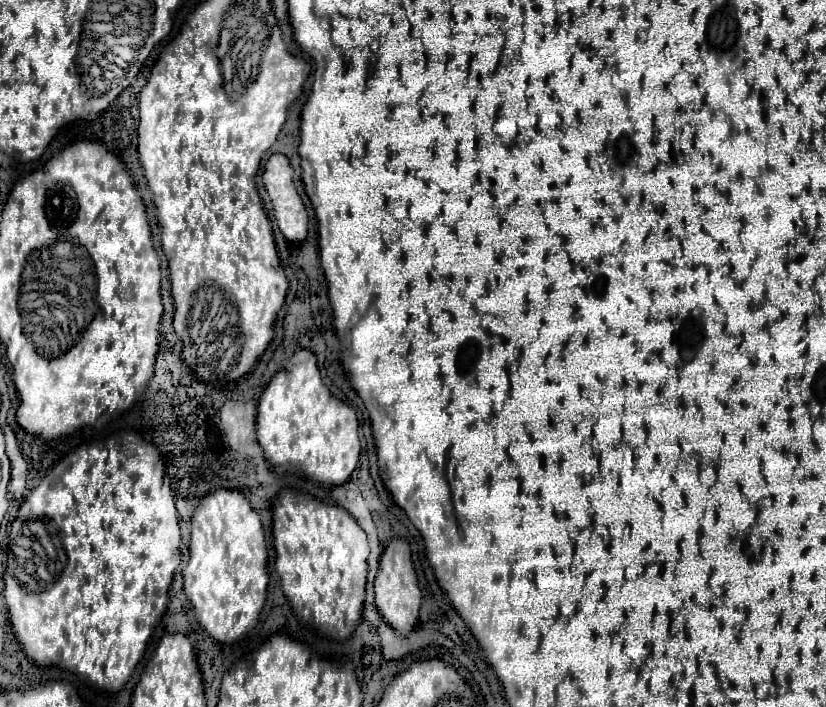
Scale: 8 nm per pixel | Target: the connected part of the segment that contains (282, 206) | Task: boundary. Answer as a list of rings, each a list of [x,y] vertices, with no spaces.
[[[271,154],[265,164],[263,182],[273,202],[281,234],[289,242],[303,242],[307,238],[307,210],[297,194],[293,182],[293,168],[285,154]]]

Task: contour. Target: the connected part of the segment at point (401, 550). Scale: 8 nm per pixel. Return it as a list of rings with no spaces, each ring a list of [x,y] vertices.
[[[391,538],[379,556],[379,570],[375,578],[375,604],[383,618],[401,634],[407,634],[419,620],[421,590],[411,562],[411,548],[403,538]]]

